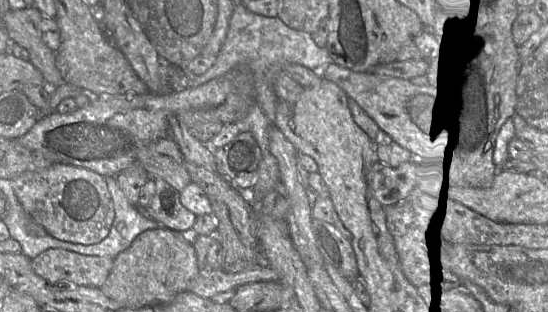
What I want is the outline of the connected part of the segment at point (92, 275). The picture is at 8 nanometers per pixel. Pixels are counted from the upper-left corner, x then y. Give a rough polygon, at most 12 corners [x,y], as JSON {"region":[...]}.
{"region":[[49,248],[31,260],[52,283],[100,288],[114,258]]}

